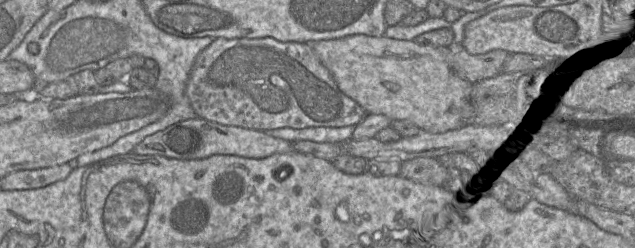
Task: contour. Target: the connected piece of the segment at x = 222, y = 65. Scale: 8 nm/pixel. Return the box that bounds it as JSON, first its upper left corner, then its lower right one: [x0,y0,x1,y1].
[186,38,367,131]

